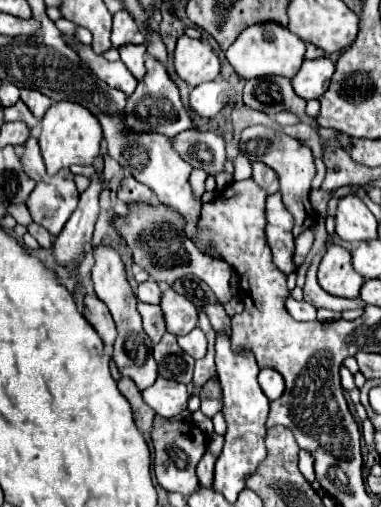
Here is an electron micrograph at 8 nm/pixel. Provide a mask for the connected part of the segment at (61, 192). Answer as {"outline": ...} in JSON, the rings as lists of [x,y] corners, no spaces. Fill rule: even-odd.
{"outline":[[[30,137],[24,147],[26,147],[26,153],[22,157],[22,165],[24,165],[26,173],[36,181],[36,187],[26,201],[26,207],[30,209],[34,223],[42,225],[44,229],[48,229],[56,237],[62,231],[62,225],[66,225],[66,221],[70,219],[70,213],[76,209],[76,203],[78,203],[78,189],[76,189],[74,179],[72,179],[74,175],[70,173],[70,169],[62,169],[56,175],[48,175],[36,137]]]}

